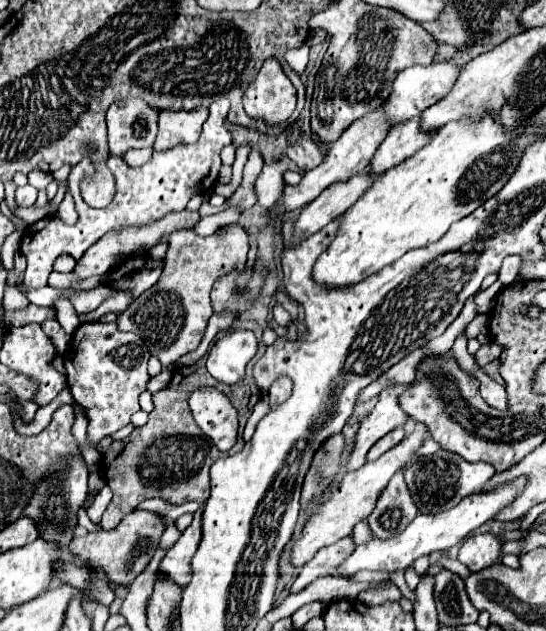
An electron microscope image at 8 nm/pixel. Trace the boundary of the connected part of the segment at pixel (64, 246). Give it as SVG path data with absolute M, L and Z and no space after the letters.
M218 97L210 105L210 115L202 127L202 135L196 143L192 145L178 145L168 151L154 151L154 157L150 163L142 167L128 167L122 159L118 157L108 157L106 165L112 170L112 175L116 179L116 195L112 203L104 209L94 209L90 207L82 195L80 195L80 183L93 173L94 165L88 157L84 157L77 165L74 165L70 177L68 177L68 189L72 197L76 197L76 211L80 215L76 225L64 225L58 217L48 217L40 219L38 223L32 223L26 227L20 243L20 251L28 261L24 281L18 287L22 293L34 291L38 287L48 285L48 277L53 271L54 261L58 255L68 253L74 259L80 259L86 249L90 249L102 235L108 231L122 231L124 227L144 227L148 223L156 223L162 219L162 215L182 211L186 203L202 193L208 191L220 173L222 161L220 161L220 151L224 145L230 145L230 133L224 127L226 113L230 109L230 101L226 97Z

